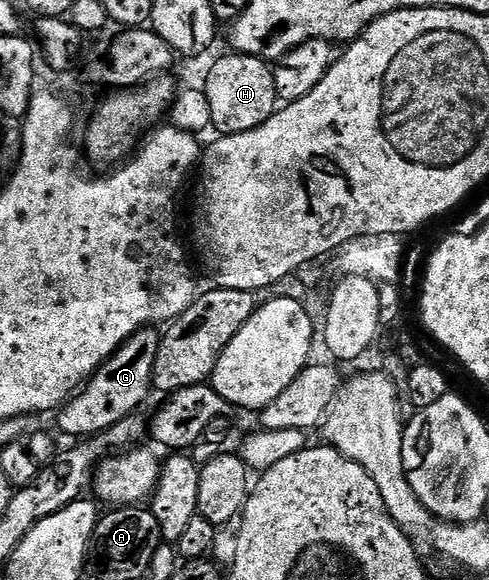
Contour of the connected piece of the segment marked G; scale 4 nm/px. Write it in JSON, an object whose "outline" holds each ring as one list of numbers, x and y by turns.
{"outline":[[142,327,124,341,86,380,84,386,57,412,58,427,74,437,98,437,116,421,135,414,138,407,152,395,154,366,160,335,154,327]]}

